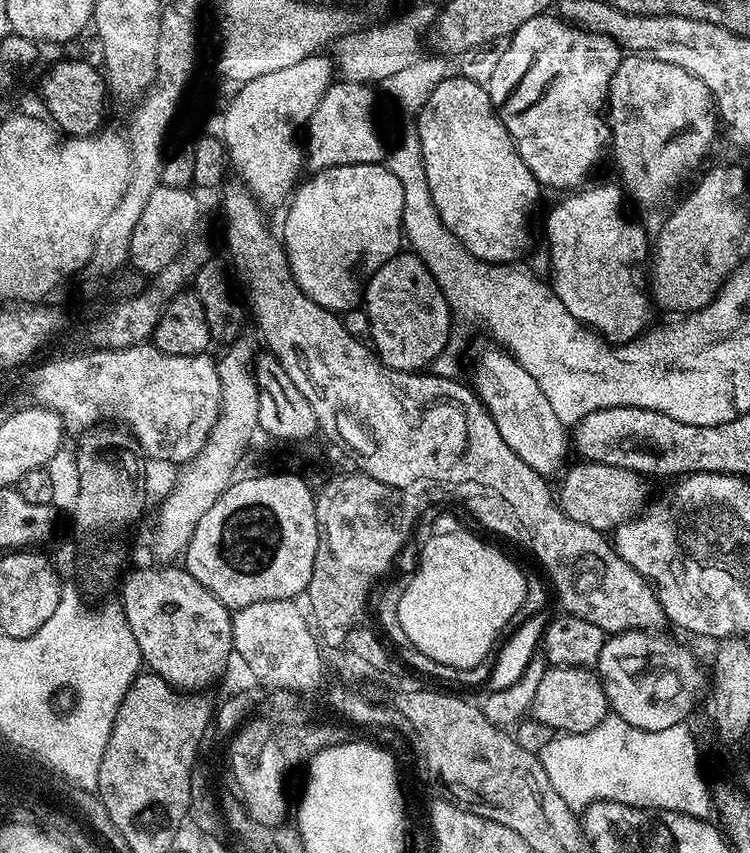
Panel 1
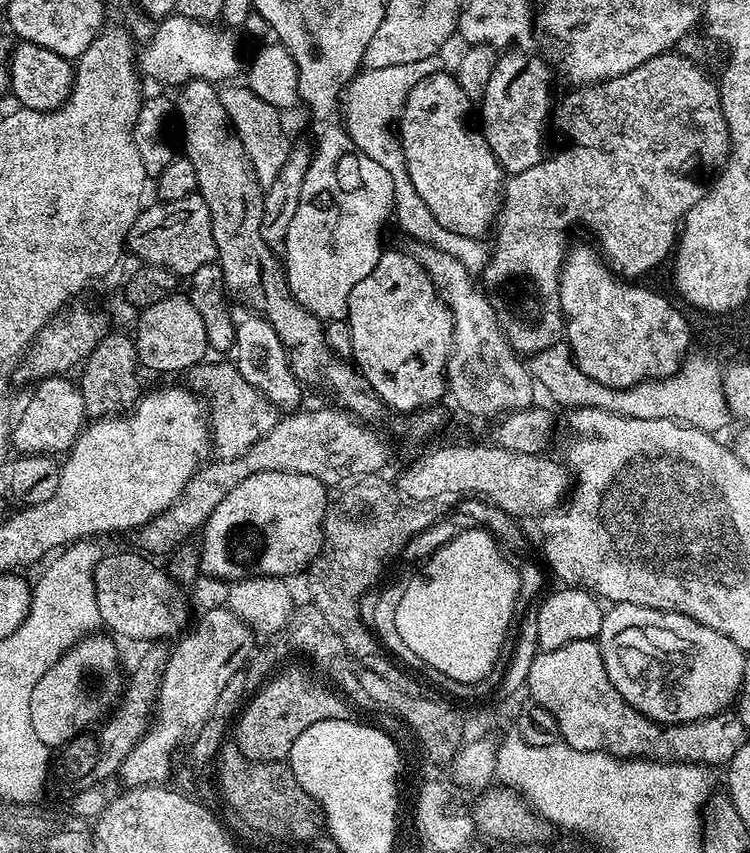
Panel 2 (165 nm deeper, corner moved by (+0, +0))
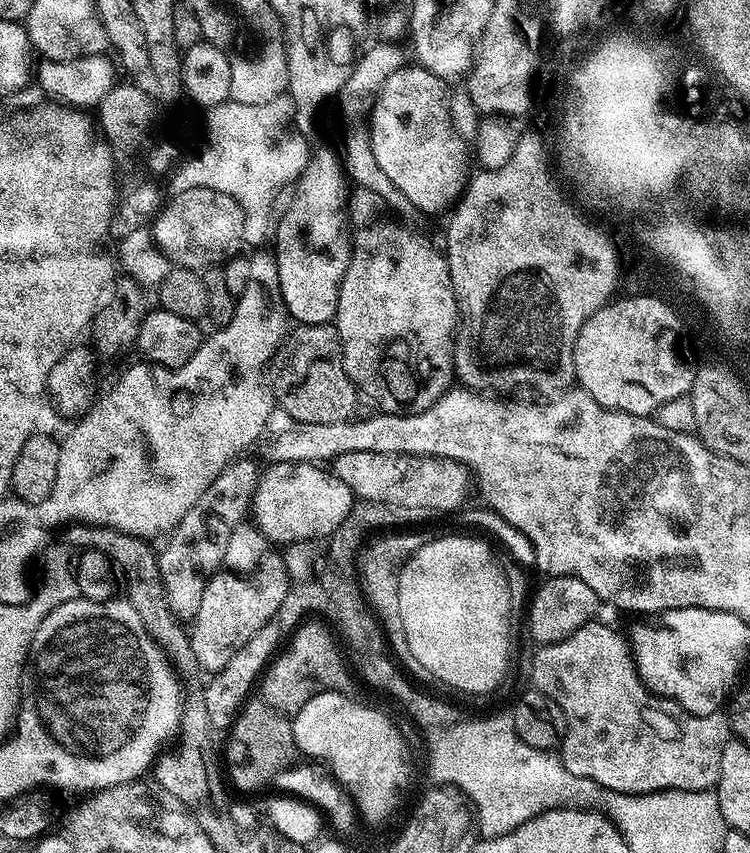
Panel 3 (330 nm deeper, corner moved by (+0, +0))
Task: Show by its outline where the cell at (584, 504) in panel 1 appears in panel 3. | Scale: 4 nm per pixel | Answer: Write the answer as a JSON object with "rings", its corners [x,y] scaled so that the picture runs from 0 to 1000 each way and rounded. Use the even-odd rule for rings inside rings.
{"rings":[[[468,530],[441,540],[441,557],[467,570],[476,587],[512,591],[524,598],[540,596],[544,600],[603,600],[619,591],[624,581],[627,553],[608,539],[588,535],[543,535],[504,532],[503,530]]]}

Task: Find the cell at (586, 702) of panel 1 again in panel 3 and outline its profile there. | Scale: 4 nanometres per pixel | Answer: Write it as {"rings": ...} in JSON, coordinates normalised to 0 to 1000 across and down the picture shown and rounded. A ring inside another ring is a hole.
{"rings":[[[800,730],[776,734],[760,748],[716,758],[709,766],[708,805],[736,818],[753,838],[755,856],[744,885],[755,903],[787,912],[805,924],[847,933],[857,928],[887,928],[891,924],[921,928],[953,925],[963,903],[963,879],[973,866],[972,841],[960,835],[927,839],[905,830],[897,821],[865,811],[848,788],[839,751],[833,747],[831,750],[813,733]],[[907,849],[915,849],[917,860],[909,863]]]}

